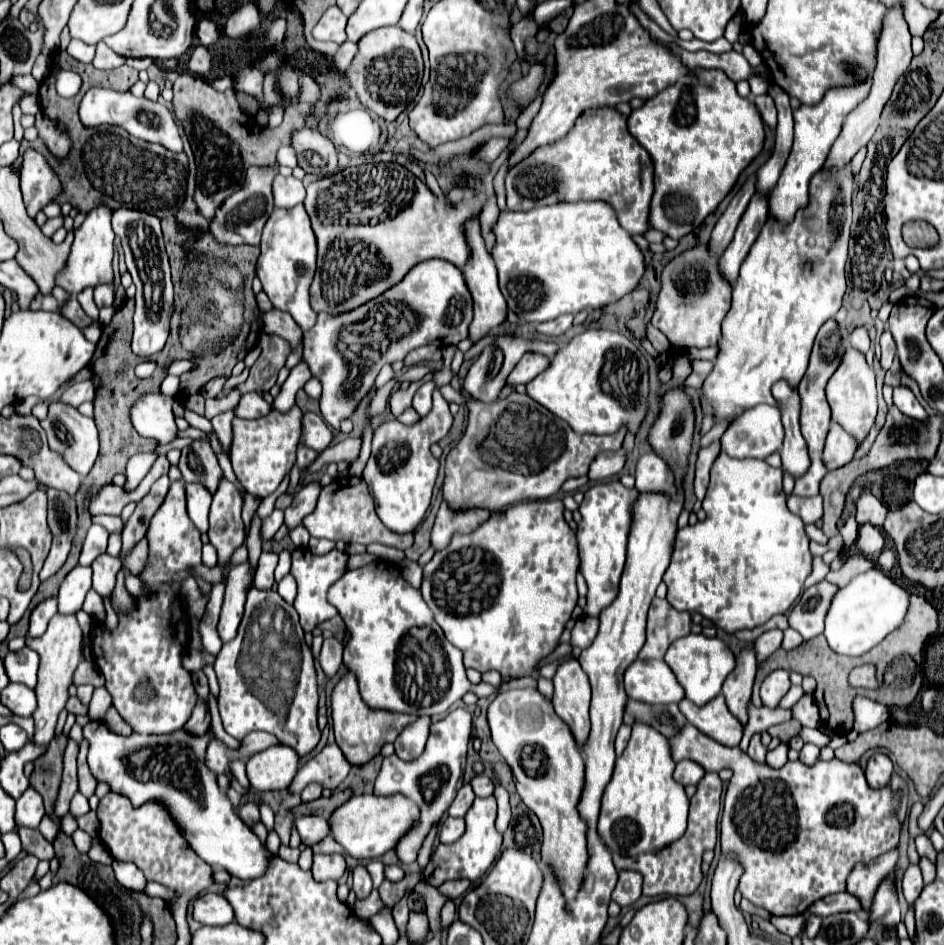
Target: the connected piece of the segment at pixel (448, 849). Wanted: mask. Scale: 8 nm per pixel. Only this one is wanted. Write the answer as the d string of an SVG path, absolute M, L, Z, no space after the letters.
M486 797L486 799L476 799L472 809L466 813L466 833L452 845L438 845L436 853L432 855L428 867L426 867L426 881L434 887L448 879L470 879L478 881L496 861L500 847L502 847L502 835L496 831L494 821L496 821L496 799Z

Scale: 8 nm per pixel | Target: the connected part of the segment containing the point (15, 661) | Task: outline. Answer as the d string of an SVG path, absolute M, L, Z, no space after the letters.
M28 647L20 649L18 653L8 653L4 659L4 667L10 681L22 683L30 689L34 689L38 683L38 665L40 665L38 653Z

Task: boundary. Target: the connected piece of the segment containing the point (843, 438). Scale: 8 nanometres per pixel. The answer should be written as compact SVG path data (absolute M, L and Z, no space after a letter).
M832 423L822 453L826 469L834 471L844 467L854 457L854 451L856 451L856 443L852 443L852 435L848 435L838 423Z

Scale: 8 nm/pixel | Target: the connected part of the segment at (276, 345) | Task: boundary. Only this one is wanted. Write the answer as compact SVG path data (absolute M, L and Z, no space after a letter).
M260 333L260 357L250 369L250 377L238 385L242 393L248 391L270 391L276 385L278 371L284 367L286 357L290 355L290 345L286 339L274 333Z

